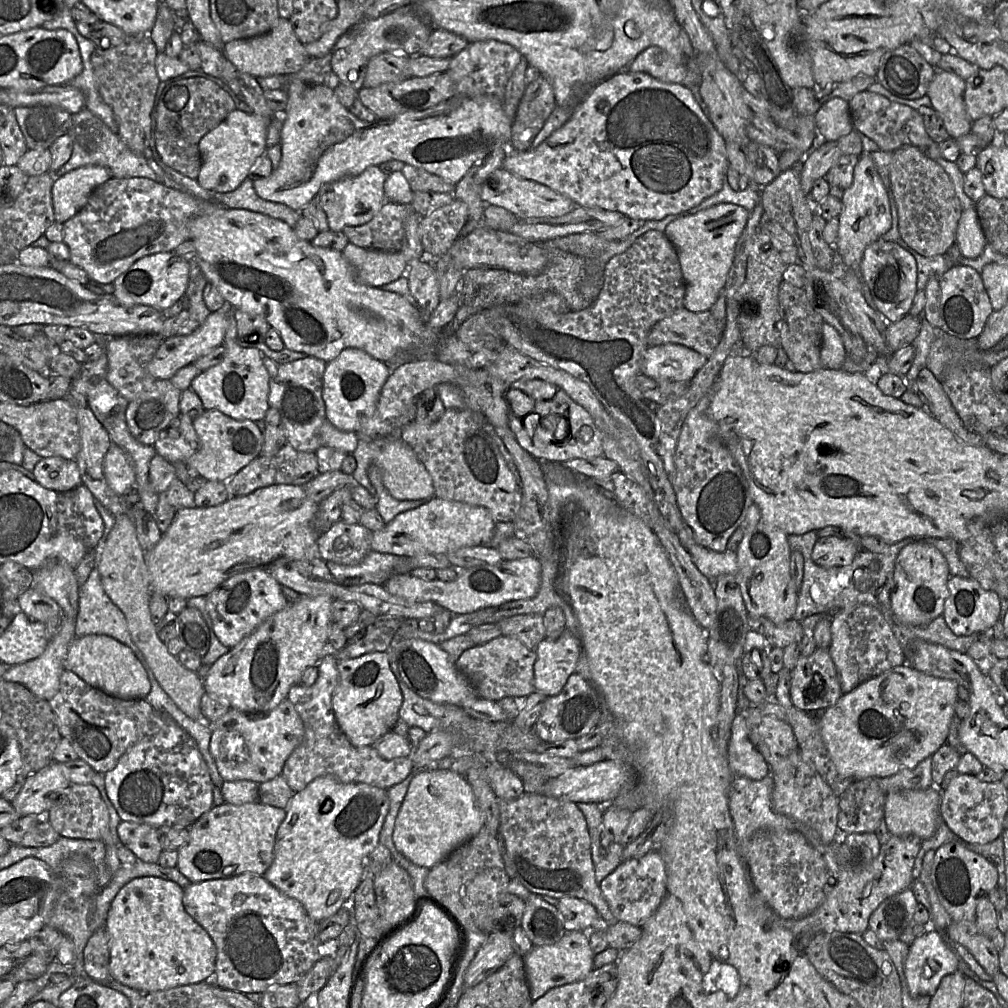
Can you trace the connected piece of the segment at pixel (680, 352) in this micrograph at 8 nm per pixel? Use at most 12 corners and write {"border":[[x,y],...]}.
{"border":[[679,344],[649,346],[641,373],[689,382],[707,360]]}

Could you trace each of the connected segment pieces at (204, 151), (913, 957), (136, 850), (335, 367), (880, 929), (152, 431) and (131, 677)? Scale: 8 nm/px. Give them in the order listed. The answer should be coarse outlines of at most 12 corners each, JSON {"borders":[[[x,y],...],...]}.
{"borders":[[[237,109],[199,141],[197,177],[227,193],[267,150],[271,119]],[[940,931],[909,946],[904,975],[910,995],[933,996],[959,970]],[[121,821],[121,843],[138,859],[156,863],[163,849],[160,829]],[[357,348],[327,363],[326,419],[356,433],[391,370]],[[911,889],[885,899],[869,918],[882,941],[915,924]],[[170,379],[130,401],[126,421],[153,446],[180,414],[181,393]],[[107,635],[75,638],[64,669],[115,698],[145,699],[147,673]]]}

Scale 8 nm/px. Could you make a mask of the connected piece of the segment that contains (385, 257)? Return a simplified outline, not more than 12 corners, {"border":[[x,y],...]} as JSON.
{"border":[[348,243],[342,251],[357,279],[381,288],[406,275],[399,252]]}

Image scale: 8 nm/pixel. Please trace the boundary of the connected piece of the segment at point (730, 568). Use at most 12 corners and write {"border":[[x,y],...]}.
{"border":[[699,544],[685,549],[711,581],[736,576],[734,551],[715,552]]}

